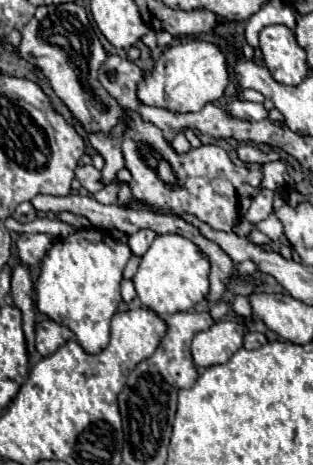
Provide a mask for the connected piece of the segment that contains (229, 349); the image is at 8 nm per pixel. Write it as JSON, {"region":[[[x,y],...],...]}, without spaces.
{"region":[[[216,321],[210,329],[200,331],[192,339],[192,359],[196,367],[212,367],[226,363],[242,347],[244,329],[232,321]]]}

